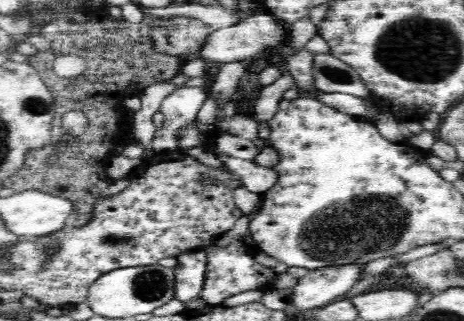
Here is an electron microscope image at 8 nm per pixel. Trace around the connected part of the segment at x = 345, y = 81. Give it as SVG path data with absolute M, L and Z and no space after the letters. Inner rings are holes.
M331 53L313 55L311 74L314 85L323 92L343 92L359 98L370 94L357 70Z

